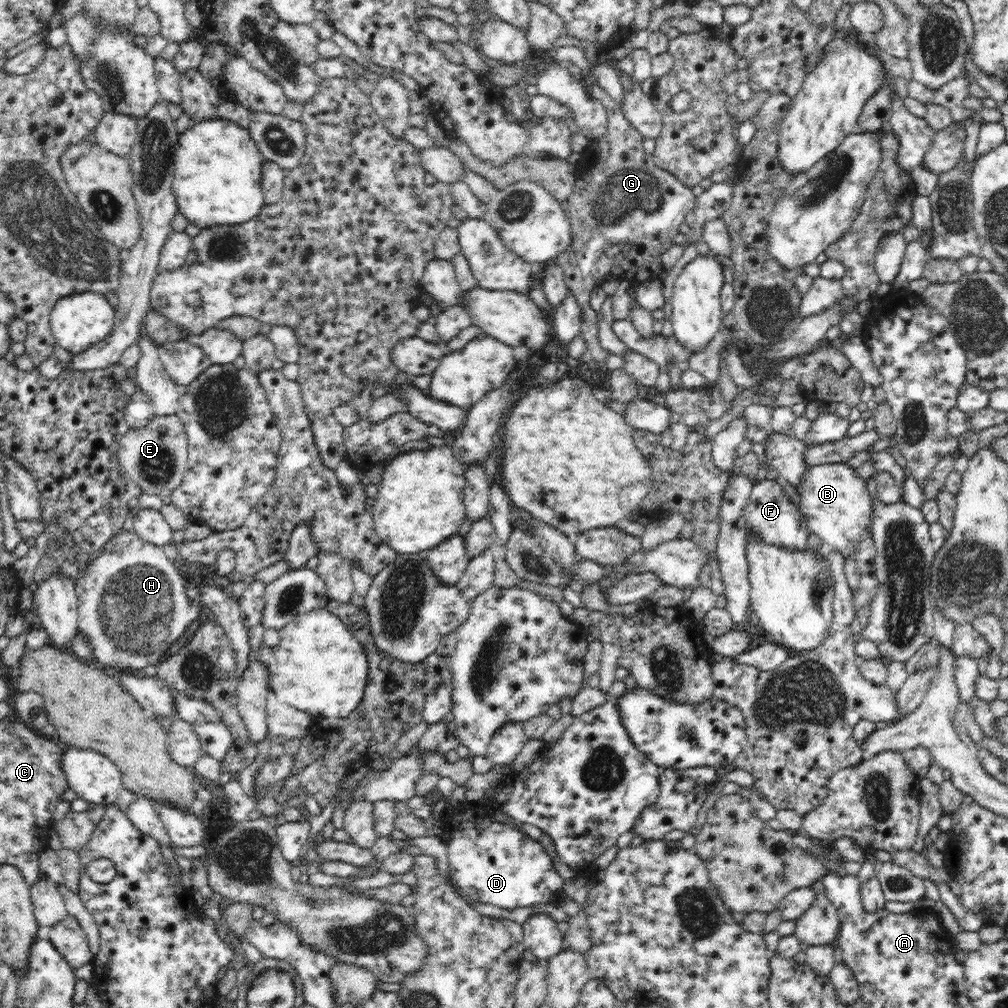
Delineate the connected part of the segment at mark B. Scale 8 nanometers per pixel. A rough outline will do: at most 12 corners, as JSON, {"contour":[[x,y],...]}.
{"contour":[[847,463],[810,467],[799,509],[826,549],[854,558],[872,496]]}

